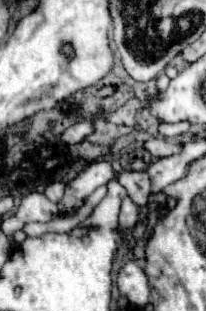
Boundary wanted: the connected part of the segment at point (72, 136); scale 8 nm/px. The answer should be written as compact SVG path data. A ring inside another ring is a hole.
M80 121L72 127L68 127L64 133L60 133L60 141L66 143L66 145L76 145L76 143L82 143L88 133L92 131L92 123L90 121Z

